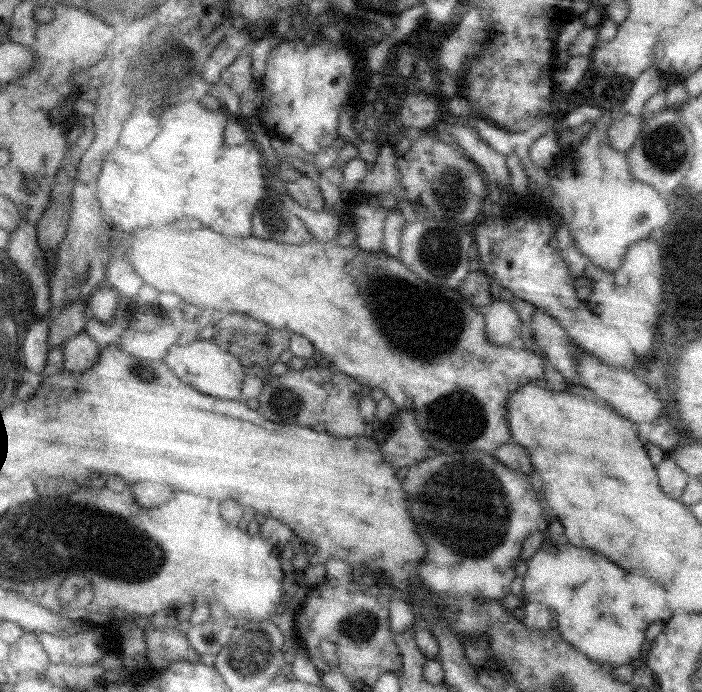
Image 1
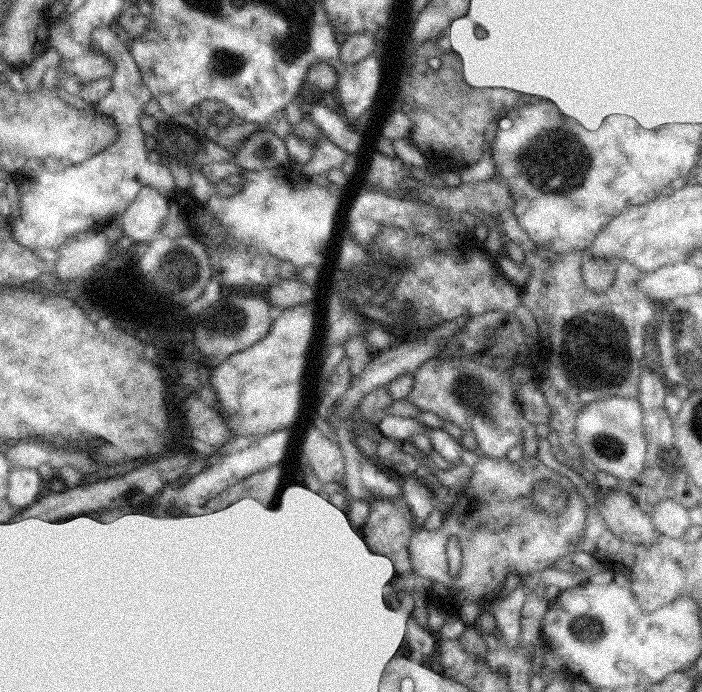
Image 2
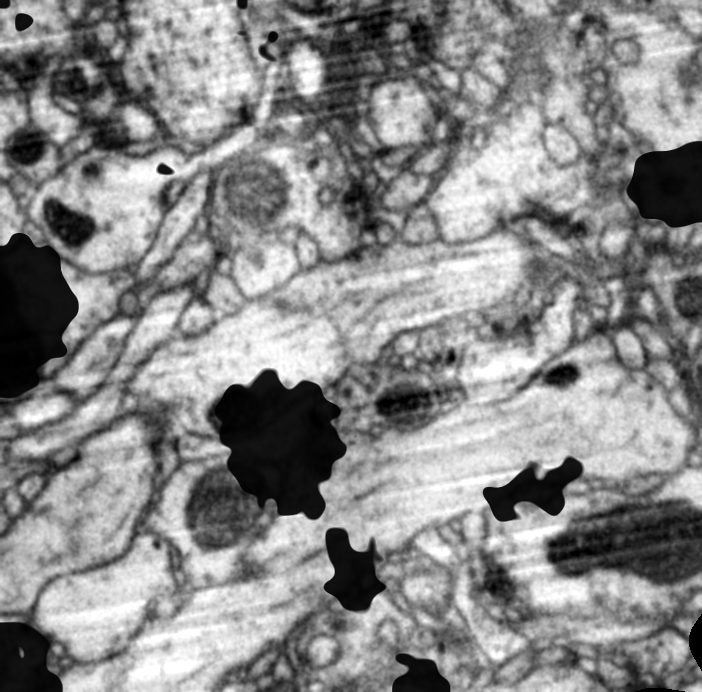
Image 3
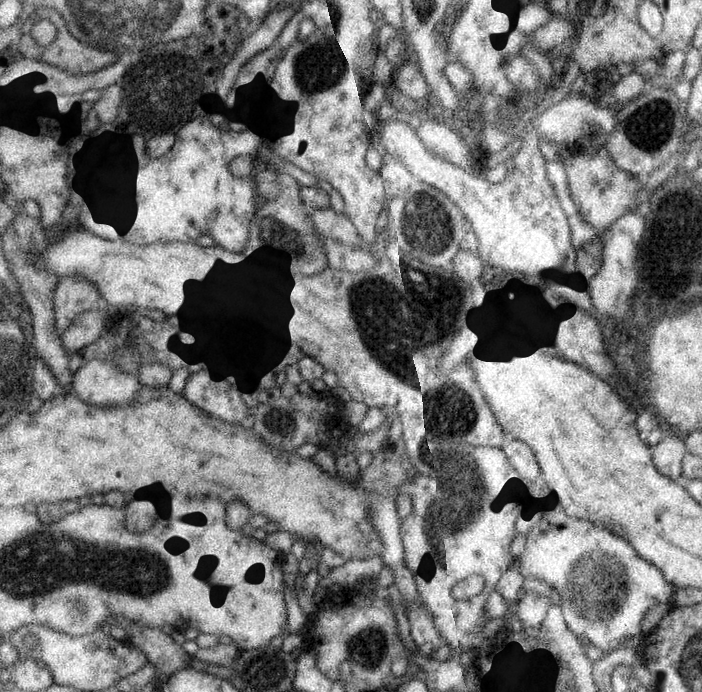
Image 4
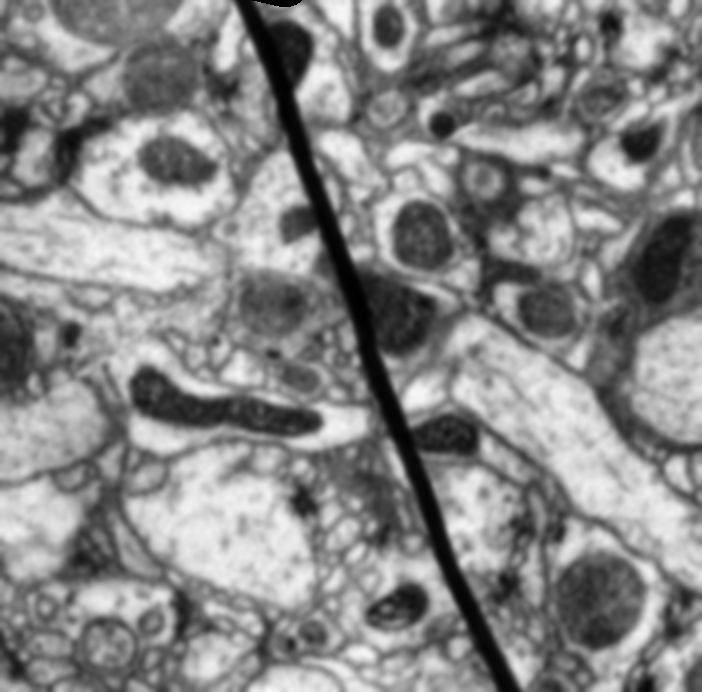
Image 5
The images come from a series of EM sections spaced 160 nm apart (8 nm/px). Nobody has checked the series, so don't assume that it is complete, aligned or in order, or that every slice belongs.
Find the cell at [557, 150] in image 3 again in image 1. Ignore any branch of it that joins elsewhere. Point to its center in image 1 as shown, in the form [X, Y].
[139, 131]

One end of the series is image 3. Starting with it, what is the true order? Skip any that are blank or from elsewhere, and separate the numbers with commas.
3, 1, 4, 5, 2

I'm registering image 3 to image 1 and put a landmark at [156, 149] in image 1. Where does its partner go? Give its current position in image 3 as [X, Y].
[545, 149]

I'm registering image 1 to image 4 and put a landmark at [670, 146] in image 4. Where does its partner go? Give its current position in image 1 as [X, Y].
[674, 165]

